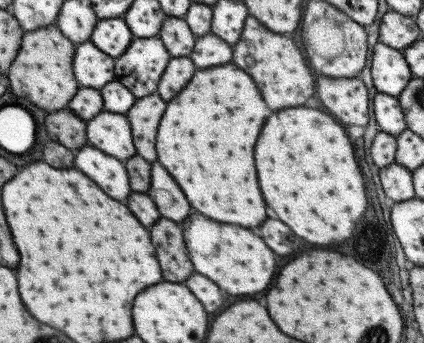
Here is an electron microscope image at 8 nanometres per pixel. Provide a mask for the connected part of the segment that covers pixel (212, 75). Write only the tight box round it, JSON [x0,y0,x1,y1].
[155,65,267,225]

